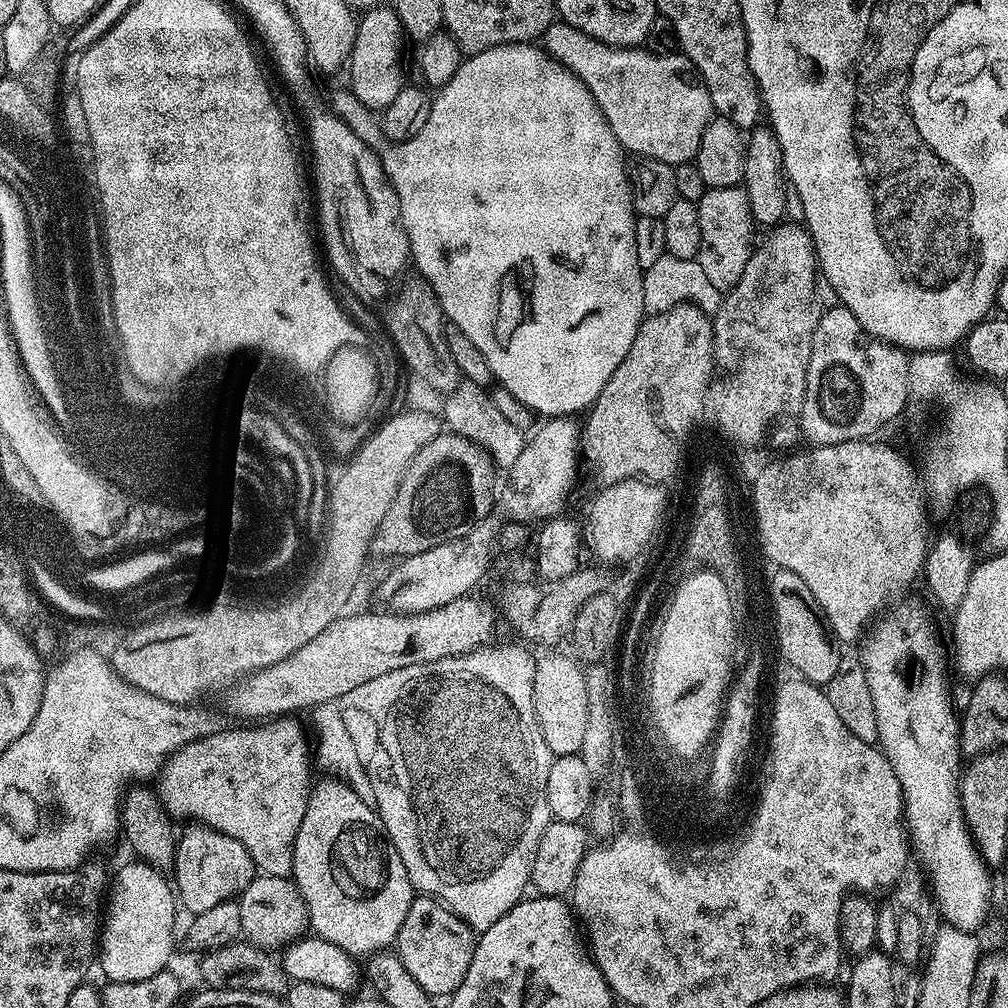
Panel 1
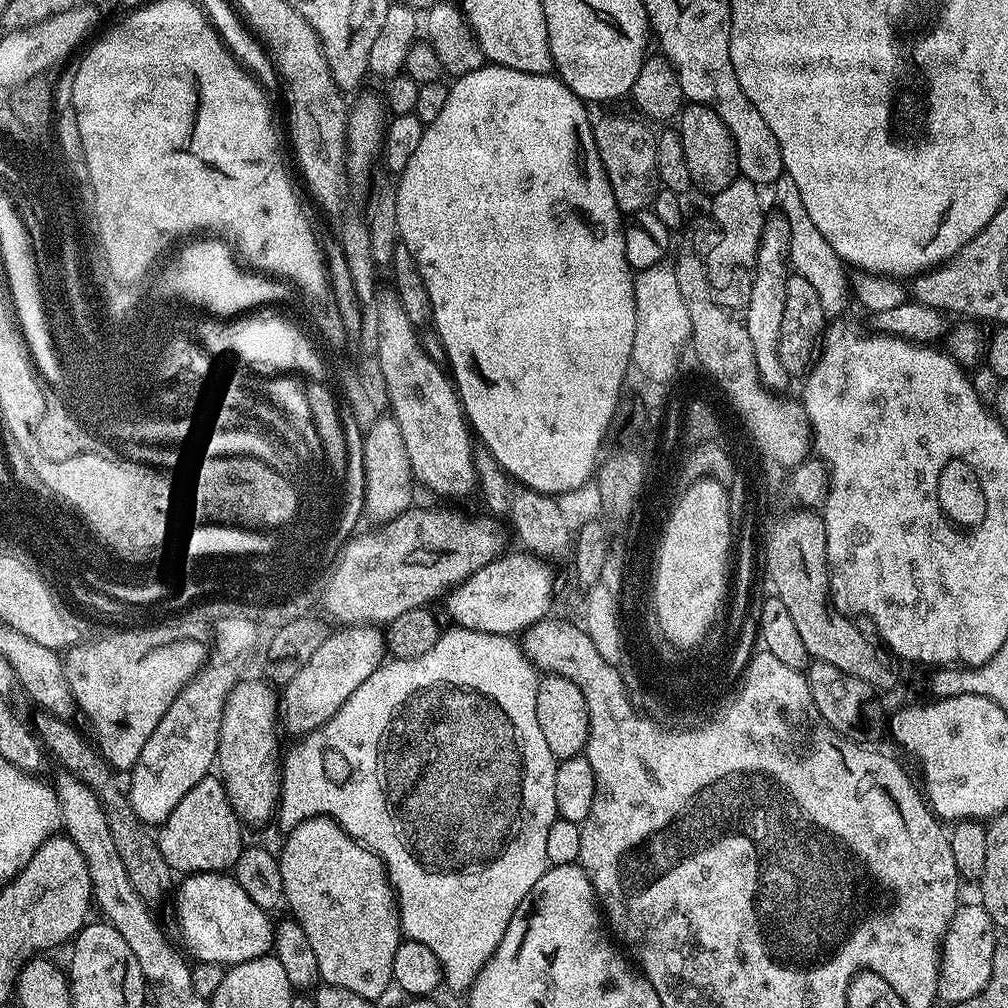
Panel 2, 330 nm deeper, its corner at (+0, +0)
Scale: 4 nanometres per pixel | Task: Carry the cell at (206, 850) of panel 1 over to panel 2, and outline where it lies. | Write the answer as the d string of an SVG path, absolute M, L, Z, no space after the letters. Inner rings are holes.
M209 774L198 782L198 786L190 786L186 790L186 798L170 810L170 814L164 819L163 824L158 828L158 839L162 858L166 858L168 867L176 874L191 874L193 872L222 872L227 873L235 869L240 853L246 847L244 836L240 833L242 821L236 815L231 806L231 799L228 797L227 790L224 788L224 782L216 774Z

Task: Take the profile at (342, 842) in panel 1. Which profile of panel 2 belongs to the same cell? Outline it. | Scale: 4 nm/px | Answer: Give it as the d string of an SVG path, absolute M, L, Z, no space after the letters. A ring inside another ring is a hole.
M315 816L304 820L297 828L287 833L284 845L278 848L278 859L282 870L284 887L283 903L292 910L291 917L306 930L306 939L318 957L320 980L326 984L342 986L362 998L373 1002L389 987L393 987L392 963L394 950L398 950L402 939L400 931L400 910L396 907L396 893L384 870L379 856L365 848L346 830L329 819Z

